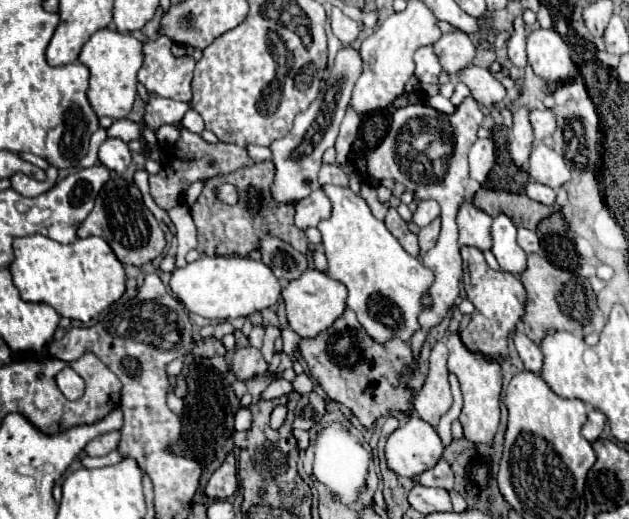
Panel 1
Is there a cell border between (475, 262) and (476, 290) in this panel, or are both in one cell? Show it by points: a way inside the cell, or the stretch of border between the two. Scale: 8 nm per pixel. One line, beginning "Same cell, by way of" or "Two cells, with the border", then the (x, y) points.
Same cell, by way of (479, 289)

